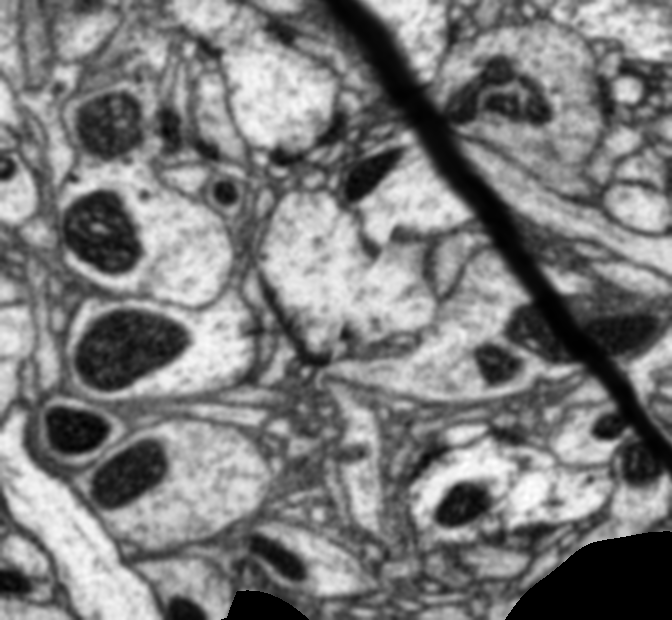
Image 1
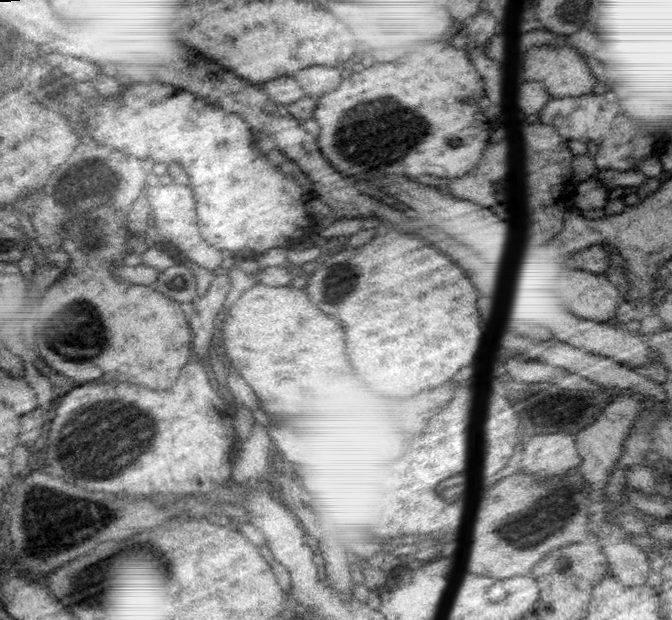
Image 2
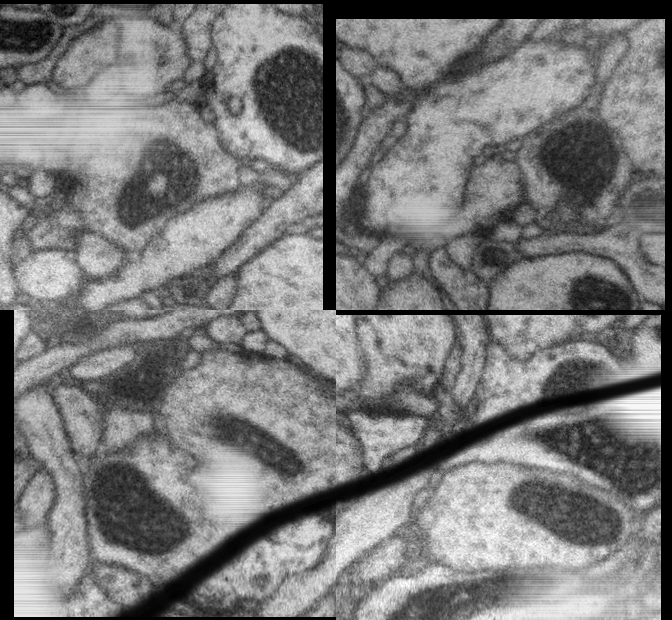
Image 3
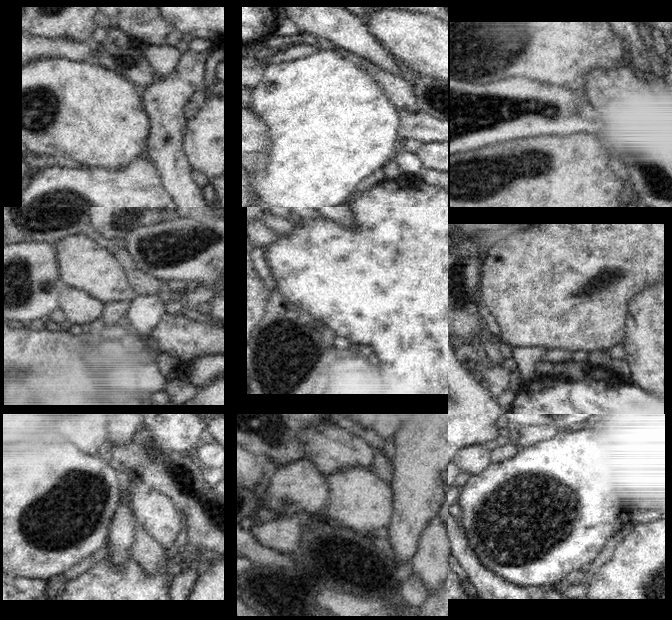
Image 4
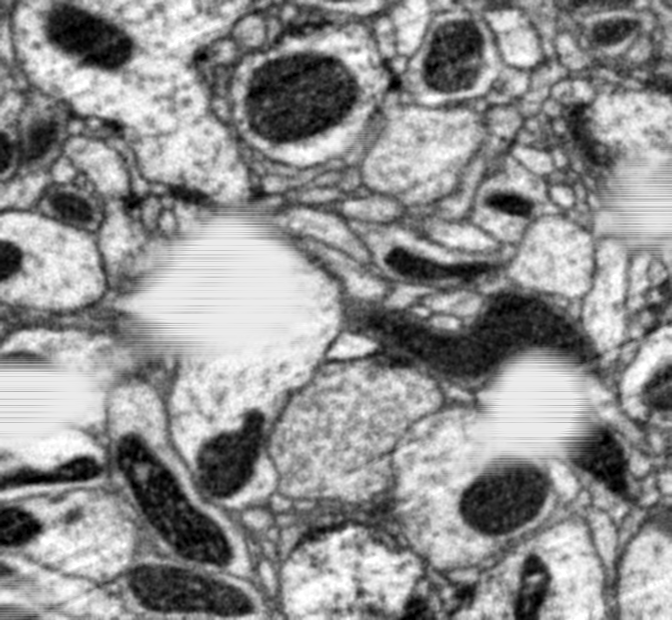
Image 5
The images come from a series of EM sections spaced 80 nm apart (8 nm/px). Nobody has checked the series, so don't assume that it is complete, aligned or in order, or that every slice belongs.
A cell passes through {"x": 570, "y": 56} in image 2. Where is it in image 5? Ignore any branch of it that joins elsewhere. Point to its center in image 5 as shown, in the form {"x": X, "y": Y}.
{"x": 521, "y": 44}

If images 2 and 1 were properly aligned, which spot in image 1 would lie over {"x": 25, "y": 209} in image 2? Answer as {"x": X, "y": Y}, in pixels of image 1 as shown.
{"x": 47, "y": 98}

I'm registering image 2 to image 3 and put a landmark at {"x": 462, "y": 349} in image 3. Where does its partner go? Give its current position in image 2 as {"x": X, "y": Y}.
{"x": 217, "y": 362}

